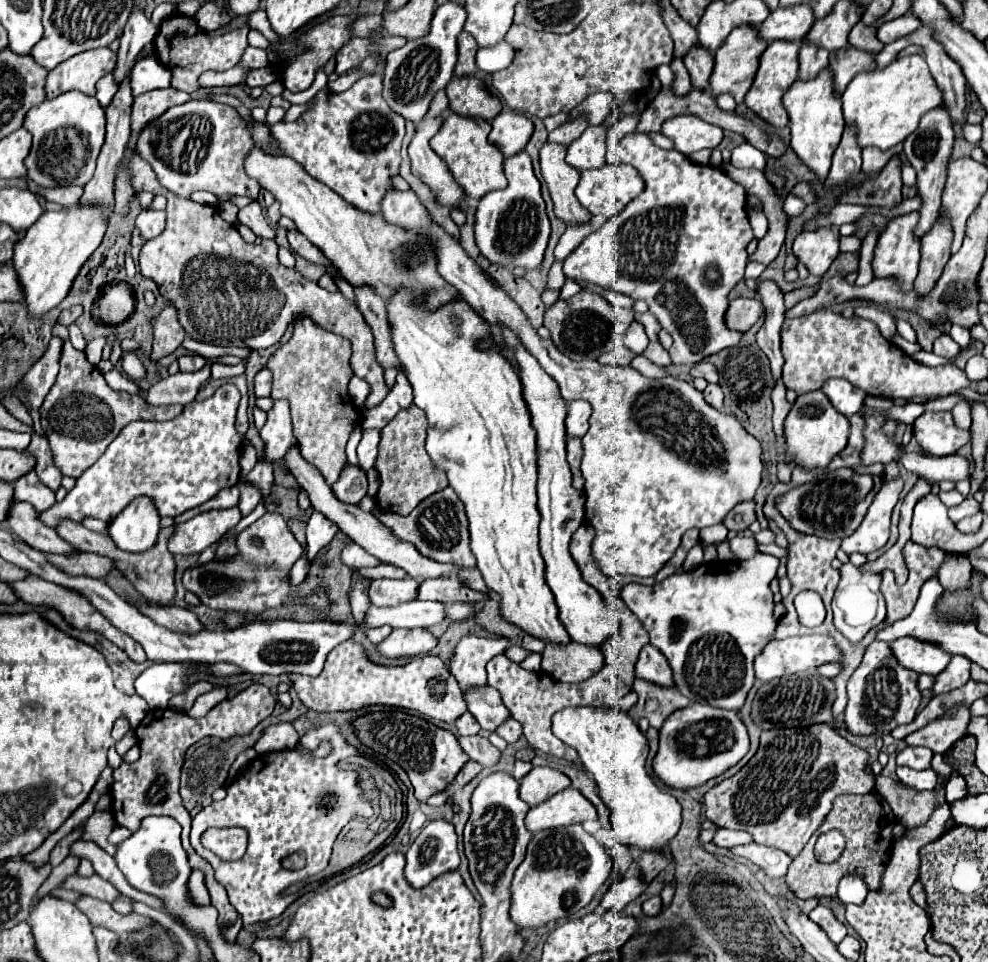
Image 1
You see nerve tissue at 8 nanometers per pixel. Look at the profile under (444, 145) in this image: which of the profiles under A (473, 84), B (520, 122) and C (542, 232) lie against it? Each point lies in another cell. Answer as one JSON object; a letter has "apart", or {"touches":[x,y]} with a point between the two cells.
{"A":{"touches":[469,117]},"B":{"touches":[492,144]},"C":{"touches":[500,188]}}

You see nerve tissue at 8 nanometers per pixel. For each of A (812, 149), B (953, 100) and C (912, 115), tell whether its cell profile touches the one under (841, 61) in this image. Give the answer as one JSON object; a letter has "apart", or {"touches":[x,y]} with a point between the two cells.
{"A":{"touches":[832,83]},"B":{"touches":[874,61]},"C":{"touches":[855,77]}}

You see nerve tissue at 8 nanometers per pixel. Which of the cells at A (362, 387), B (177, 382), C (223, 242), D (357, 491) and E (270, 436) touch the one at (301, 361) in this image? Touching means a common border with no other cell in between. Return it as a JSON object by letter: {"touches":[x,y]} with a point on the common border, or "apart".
{"A":{"touches":[350,394]},"B":"apart","C":{"touches":[334,333]},"D":{"touches":[339,473]},"E":{"touches":[290,416]}}

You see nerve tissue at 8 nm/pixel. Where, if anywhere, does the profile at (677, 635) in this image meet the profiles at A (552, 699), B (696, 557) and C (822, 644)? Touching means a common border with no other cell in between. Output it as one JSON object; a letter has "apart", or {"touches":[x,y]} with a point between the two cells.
{"A":{"touches":[639,620]},"B":{"touches":[695,567]},"C":{"touches":[756,656]}}

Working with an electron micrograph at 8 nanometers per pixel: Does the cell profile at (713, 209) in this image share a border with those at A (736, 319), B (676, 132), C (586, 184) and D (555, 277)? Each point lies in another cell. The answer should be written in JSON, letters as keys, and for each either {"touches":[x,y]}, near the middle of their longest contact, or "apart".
{"A":{"touches":[725,320]},"B":{"touches":[681,152]},"C":{"touches":[639,193]},"D":{"touches":[562,270]}}

